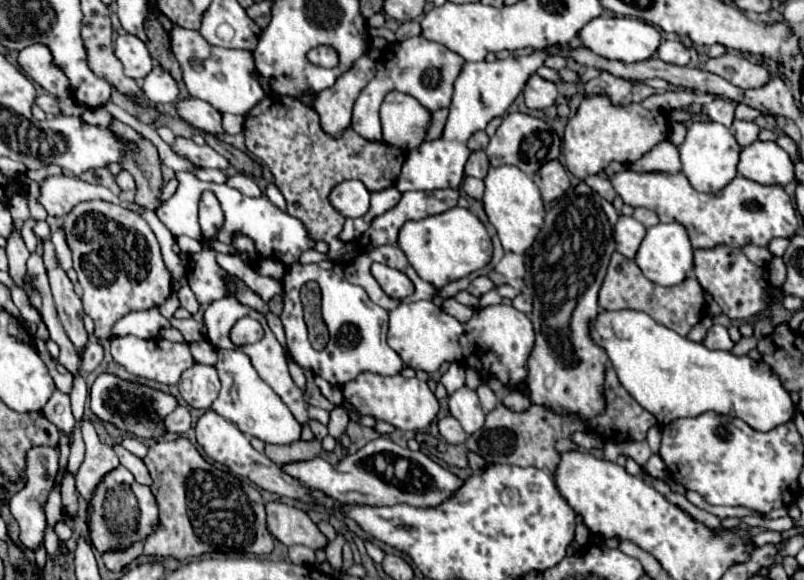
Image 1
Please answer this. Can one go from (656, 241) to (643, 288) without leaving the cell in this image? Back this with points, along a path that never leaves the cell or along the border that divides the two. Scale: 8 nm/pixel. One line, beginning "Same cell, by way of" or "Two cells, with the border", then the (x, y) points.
Two cells, with the border (635, 261), (647, 279), (663, 287), (678, 285), (691, 273)

